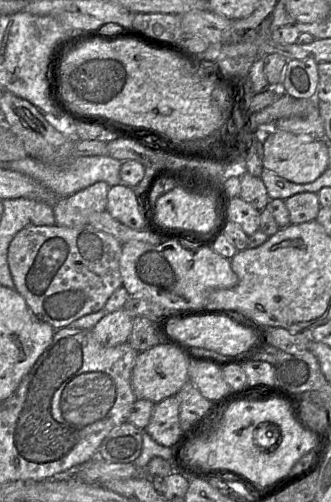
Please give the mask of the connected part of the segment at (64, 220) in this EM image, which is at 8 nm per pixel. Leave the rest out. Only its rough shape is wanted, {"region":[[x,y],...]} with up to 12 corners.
{"region":[[100,181],[53,205],[56,225],[77,228],[106,210]]}

